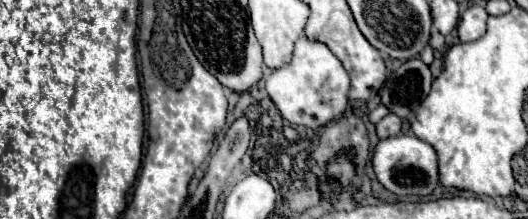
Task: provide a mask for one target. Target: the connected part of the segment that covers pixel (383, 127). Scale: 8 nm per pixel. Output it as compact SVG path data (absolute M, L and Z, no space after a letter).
M387 114L381 122L377 122L379 138L389 138L389 136L401 134L401 124L403 124L403 120L397 114Z

